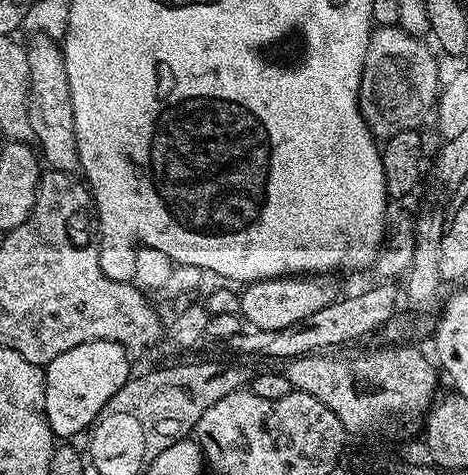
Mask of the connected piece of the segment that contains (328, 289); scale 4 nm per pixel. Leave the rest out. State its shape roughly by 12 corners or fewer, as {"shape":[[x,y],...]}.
{"shape":[[325,274],[254,280],[240,289],[242,321],[283,330],[339,291]]}

